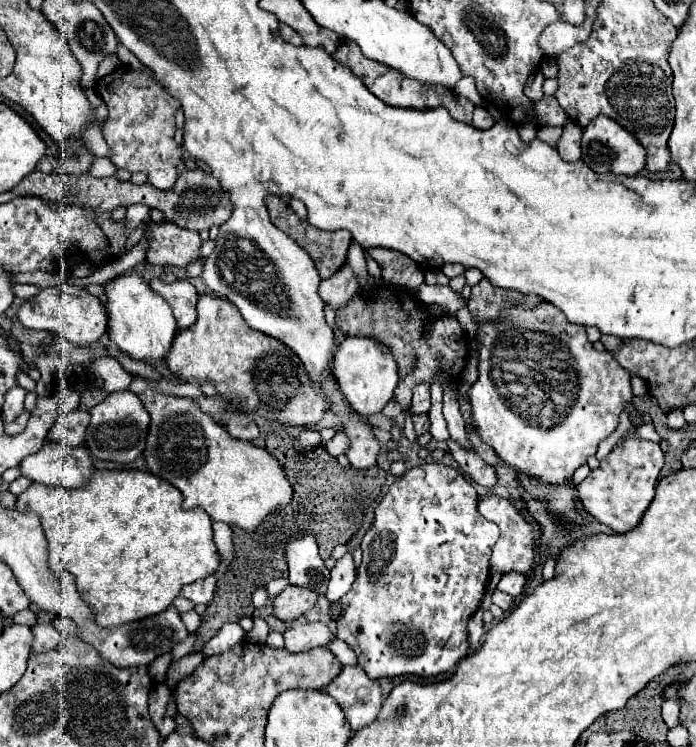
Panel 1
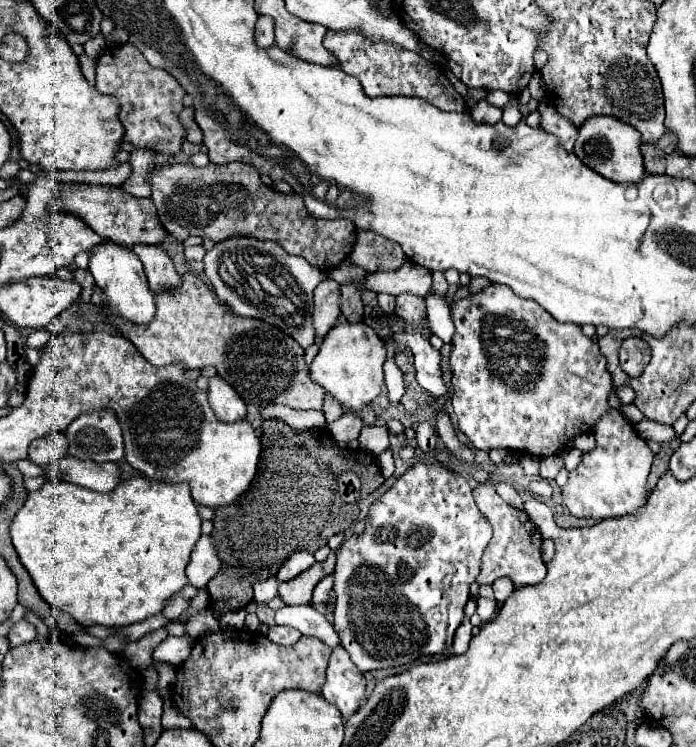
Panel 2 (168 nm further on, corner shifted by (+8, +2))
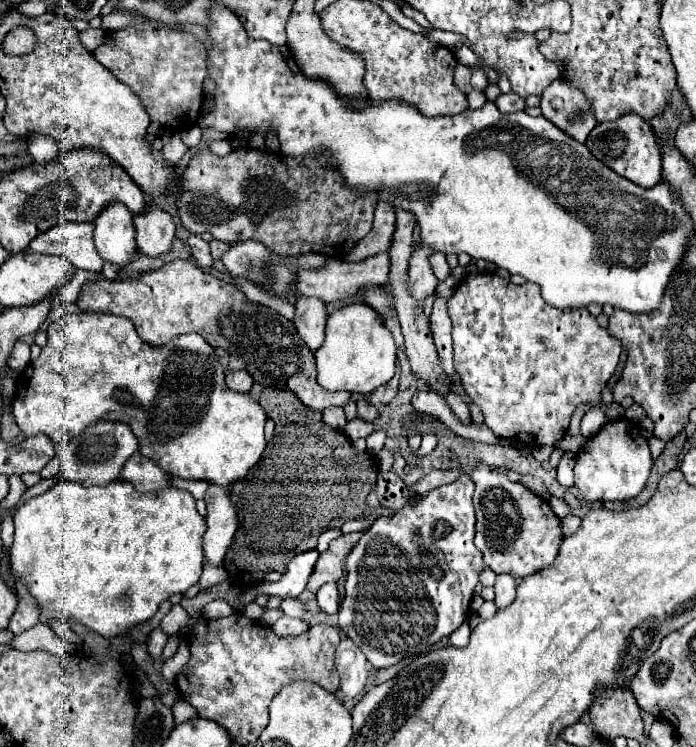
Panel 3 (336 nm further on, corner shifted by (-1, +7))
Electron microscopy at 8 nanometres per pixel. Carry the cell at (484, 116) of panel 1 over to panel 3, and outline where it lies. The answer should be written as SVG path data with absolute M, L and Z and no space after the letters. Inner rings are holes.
M513 91L507 95L499 95L495 99L495 105L501 113L517 113L517 111L525 111L525 99L519 99L519 95L515 95Z

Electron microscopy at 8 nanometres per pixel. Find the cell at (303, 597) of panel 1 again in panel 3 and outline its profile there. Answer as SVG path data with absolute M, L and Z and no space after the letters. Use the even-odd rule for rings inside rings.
M349 533L349 535L341 535L335 541L331 541L329 549L319 555L319 561L317 561L317 565L315 565L315 569L313 569L311 577L309 577L307 591L317 593L321 585L341 579L343 559L351 551L351 547L355 547L355 543L359 541L361 535L363 533Z

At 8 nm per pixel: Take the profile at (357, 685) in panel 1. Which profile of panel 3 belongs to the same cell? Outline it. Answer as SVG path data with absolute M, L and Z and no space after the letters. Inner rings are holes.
M343 637L337 647L335 669L341 681L341 687L339 687L341 695L345 699L355 699L367 685L369 667L367 667L365 655L349 637Z

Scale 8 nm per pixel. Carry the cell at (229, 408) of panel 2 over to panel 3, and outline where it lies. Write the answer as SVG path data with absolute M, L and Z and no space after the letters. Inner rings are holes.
M241 369L241 371L227 371L225 383L235 393L249 393L251 385L253 385L253 379L251 379L251 375L247 375L247 371Z

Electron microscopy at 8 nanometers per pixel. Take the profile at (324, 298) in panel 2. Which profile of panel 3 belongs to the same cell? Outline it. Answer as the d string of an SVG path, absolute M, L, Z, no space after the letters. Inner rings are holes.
M303 297L295 305L295 327L307 347L317 351L325 339L325 323L327 323L327 303L315 297Z

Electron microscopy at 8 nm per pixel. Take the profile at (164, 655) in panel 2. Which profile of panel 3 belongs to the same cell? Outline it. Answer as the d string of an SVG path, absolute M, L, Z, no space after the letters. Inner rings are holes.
M155 629L155 631L151 633L149 641L147 641L147 651L149 651L155 659L161 659L161 651L163 651L163 647L167 645L167 641L169 641L169 637L167 637L161 629Z

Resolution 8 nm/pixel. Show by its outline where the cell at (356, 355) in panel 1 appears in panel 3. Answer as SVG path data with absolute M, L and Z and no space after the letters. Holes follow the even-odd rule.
M349 303L339 311L333 311L327 319L325 341L315 351L317 381L327 391L349 393L373 393L381 385L389 383L395 375L397 357L391 331L379 319L375 309L365 303Z

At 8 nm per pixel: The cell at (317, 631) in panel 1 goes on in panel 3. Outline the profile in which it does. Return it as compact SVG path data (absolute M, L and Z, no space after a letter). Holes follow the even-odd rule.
M281 617L277 619L277 623L271 627L279 637L289 637L289 635L301 635L303 631L309 629L307 623L303 623L301 619L291 619L291 617Z

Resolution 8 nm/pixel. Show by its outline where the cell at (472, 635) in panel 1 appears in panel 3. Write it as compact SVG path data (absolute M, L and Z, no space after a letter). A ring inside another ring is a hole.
M465 621L453 635L451 635L451 645L453 647L467 647L467 643L469 643L469 635L471 635L471 627L469 627L469 623Z

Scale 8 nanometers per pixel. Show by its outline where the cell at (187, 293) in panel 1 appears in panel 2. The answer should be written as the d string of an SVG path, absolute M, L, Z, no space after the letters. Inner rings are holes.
M138 246L134 248L134 252L138 254L140 262L144 264L144 272L150 284L152 292L160 292L162 288L172 288L178 286L180 278L174 270L174 264L170 260L170 256L164 252L162 246Z

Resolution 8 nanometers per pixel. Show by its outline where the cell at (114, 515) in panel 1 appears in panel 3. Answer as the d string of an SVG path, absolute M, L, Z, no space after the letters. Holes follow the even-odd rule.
M117 479L109 485L103 485L103 487L81 487L79 483L63 483L61 481L53 487L49 487L43 495L37 495L37 497L29 499L25 505L21 505L17 509L17 513L13 515L13 521L15 521L15 539L13 539L13 547L11 547L11 553L9 553L13 573L17 573L25 581L29 591L39 601L41 609L51 611L51 615L55 619L61 619L61 621L75 619L75 621L83 623L85 627L89 627L91 631L95 631L103 637L115 637L125 629L131 629L139 623L149 621L157 613L159 605L165 599L169 599L175 593L185 593L201 577L201 569L203 569L201 535L203 535L205 519L199 515L193 495L189 491L183 491L183 489L177 489L177 487L171 487L171 485L165 487L163 491L139 493L135 487L131 487L131 483L121 481L121 479Z

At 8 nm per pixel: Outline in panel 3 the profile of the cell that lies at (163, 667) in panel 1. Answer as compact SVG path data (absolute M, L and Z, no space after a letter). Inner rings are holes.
M173 605L171 611L169 611L169 613L163 617L163 621L159 623L159 627L161 627L161 631L167 633L167 635L177 635L179 629L187 623L187 619L189 619L187 611L185 611L181 605Z

